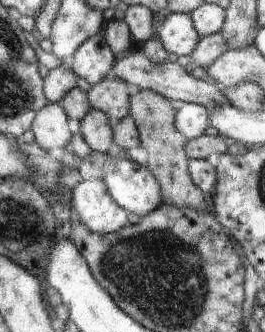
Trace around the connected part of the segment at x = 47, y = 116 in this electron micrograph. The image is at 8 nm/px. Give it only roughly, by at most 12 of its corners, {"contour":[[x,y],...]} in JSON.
{"contour":[[59,103],[37,113],[30,130],[45,152],[72,138]]}

